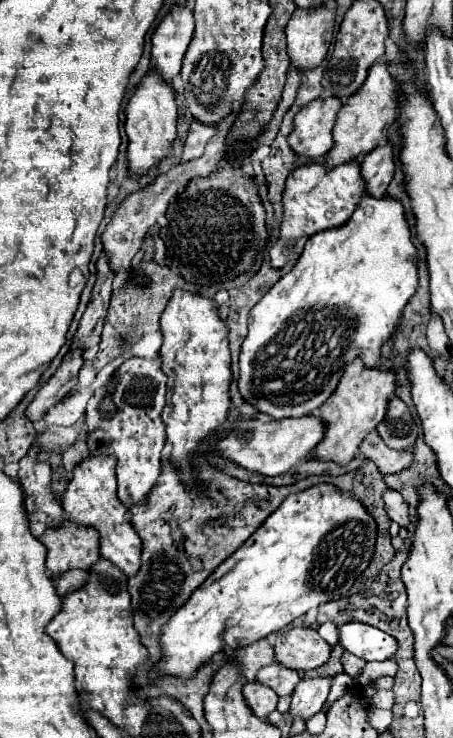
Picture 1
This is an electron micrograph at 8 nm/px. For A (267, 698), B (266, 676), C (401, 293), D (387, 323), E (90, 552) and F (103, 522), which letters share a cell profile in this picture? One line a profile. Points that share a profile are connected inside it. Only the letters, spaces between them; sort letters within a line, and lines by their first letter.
A
B
C D
E
F

